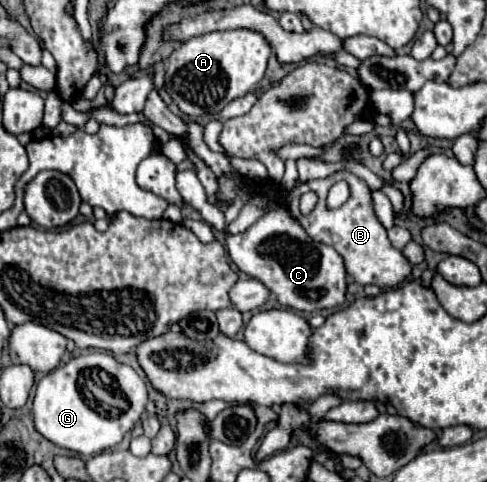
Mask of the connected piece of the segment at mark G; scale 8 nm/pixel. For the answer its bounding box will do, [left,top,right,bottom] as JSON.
[33,352,147,456]

